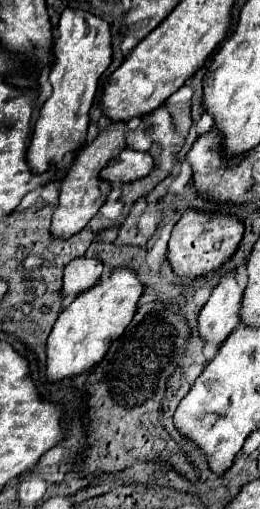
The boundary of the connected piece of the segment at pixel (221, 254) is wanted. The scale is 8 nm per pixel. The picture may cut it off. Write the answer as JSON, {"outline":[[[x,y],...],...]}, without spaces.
{"outline":[[[185,211],[177,221],[177,225],[173,227],[167,259],[171,263],[173,273],[185,281],[207,277],[215,269],[219,269],[225,261],[231,259],[231,255],[239,247],[241,237],[243,237],[243,225],[235,217],[217,215],[217,213],[199,215],[195,211]]]}

